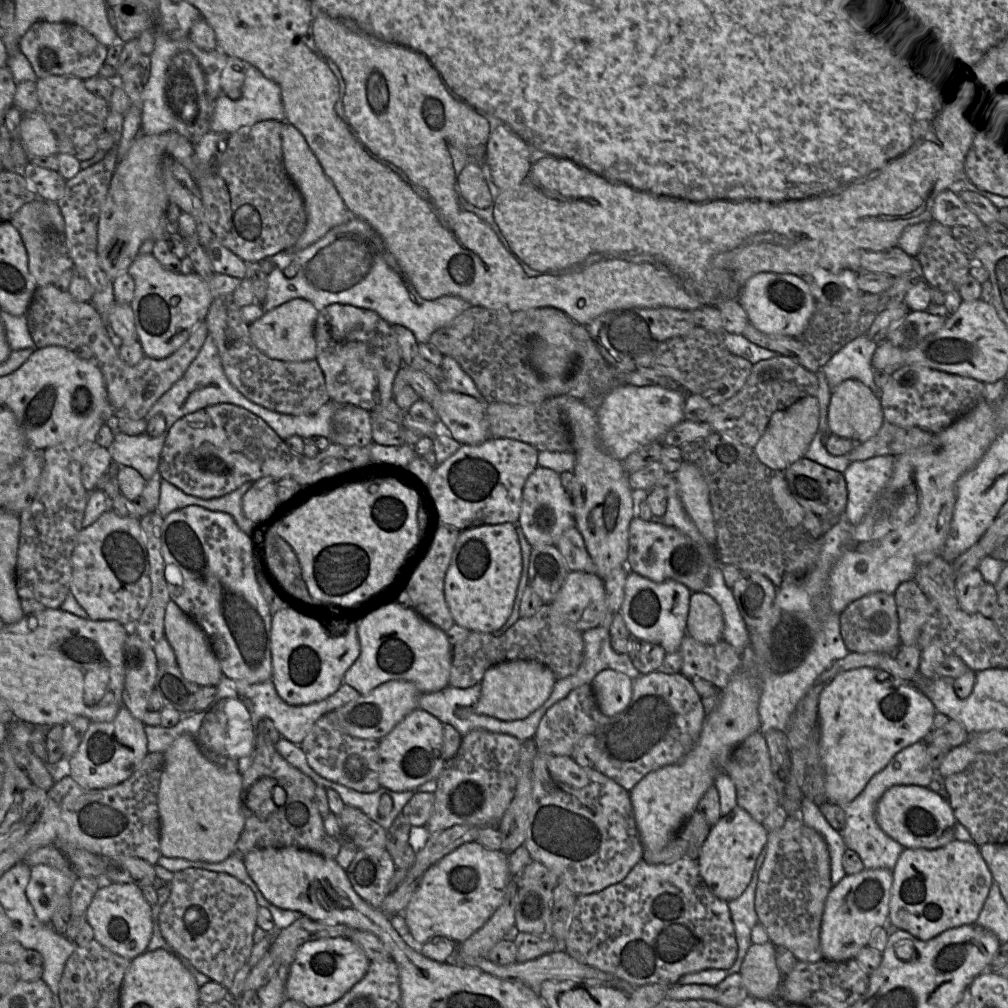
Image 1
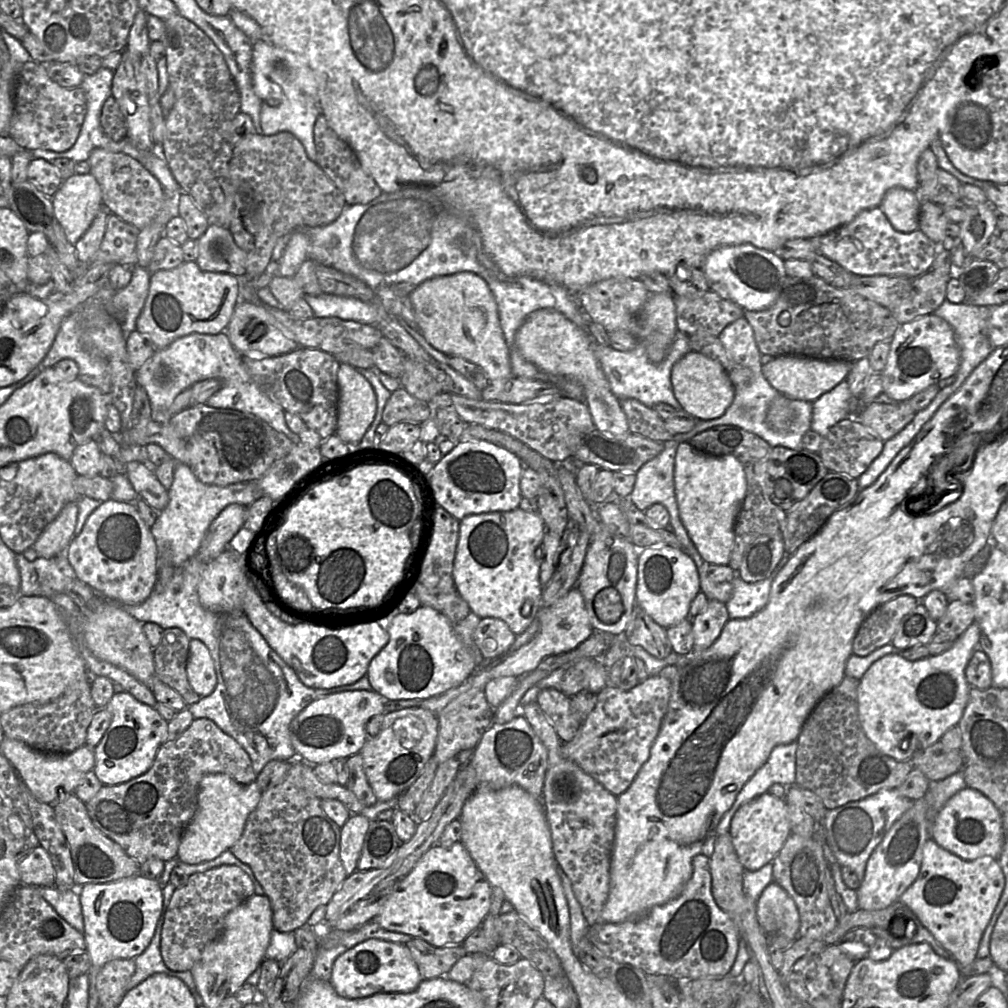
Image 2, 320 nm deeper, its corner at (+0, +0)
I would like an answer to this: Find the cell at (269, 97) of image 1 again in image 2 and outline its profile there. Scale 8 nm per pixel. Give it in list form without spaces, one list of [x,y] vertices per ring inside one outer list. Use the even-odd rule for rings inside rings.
[[[269,100],[261,105],[260,124],[264,136],[292,133],[303,145],[307,157],[316,163],[313,129],[319,115],[321,112],[317,106],[302,105],[298,101]]]

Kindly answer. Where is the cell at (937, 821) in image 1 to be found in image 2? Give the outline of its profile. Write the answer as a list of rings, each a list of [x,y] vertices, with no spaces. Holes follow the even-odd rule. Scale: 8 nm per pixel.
[[[966,787],[953,795],[938,812],[930,826],[930,839],[965,860],[984,856],[997,859],[1005,842],[1002,818],[1003,815],[989,798]]]

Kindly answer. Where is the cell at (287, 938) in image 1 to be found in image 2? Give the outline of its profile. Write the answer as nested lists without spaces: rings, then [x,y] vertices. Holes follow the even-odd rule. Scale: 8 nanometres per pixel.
[[[412,938],[405,944],[423,979],[445,977],[467,954],[462,945],[435,947],[423,939]]]

